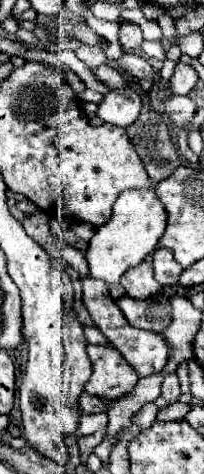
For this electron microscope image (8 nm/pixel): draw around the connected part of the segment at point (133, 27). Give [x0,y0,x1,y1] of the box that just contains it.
[119,22,143,50]

